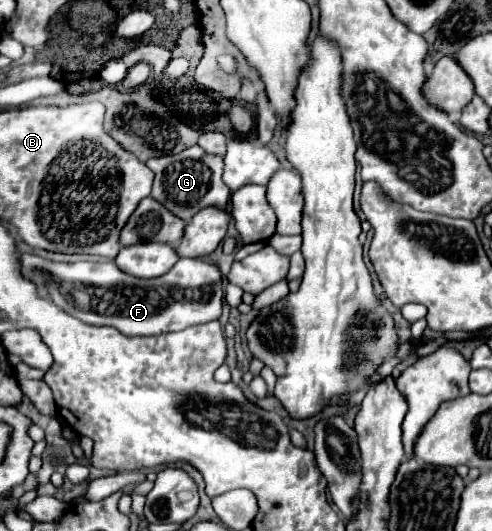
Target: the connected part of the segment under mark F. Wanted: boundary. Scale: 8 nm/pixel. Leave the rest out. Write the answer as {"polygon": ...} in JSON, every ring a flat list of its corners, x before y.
{"polygon":[[22,255,22,273,34,281,58,307,90,325,112,325,128,337,134,335,162,335,170,331,182,331,192,325,210,323,222,313,222,273,218,265,210,265,202,259,180,259,166,275,158,279,138,279,126,275,114,261,104,263,52,263,36,255]]}

